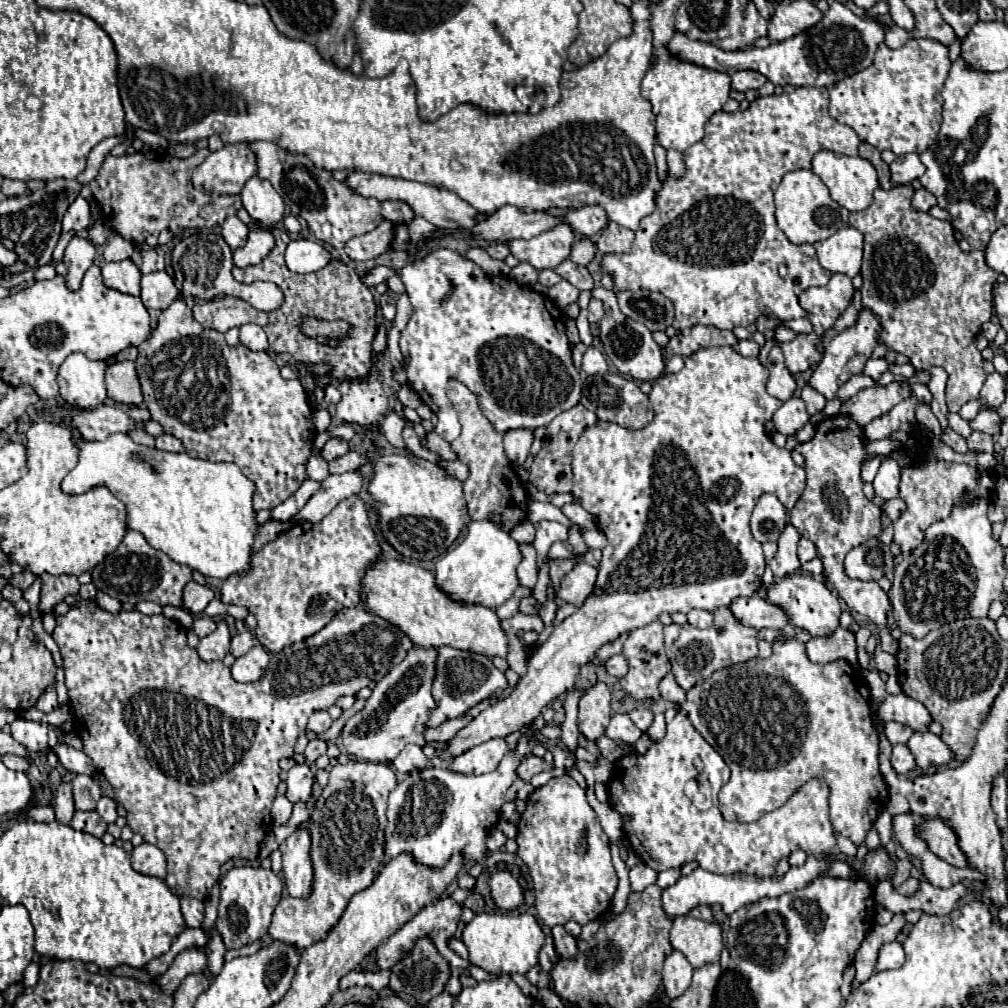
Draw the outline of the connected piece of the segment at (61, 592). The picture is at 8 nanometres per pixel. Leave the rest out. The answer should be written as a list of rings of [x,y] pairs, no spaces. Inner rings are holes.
[[[42,574],[42,592],[40,592],[40,614],[52,614],[54,606],[64,602],[68,594],[76,596],[80,590],[80,582],[76,576],[50,576]]]

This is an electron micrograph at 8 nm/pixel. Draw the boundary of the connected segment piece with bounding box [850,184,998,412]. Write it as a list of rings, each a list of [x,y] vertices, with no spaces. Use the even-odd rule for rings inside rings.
[[[910,184],[894,186],[890,190],[878,188],[874,192],[874,202],[866,210],[850,214],[850,226],[864,234],[862,306],[880,320],[880,344],[892,352],[908,356],[918,370],[940,366],[948,372],[946,402],[950,412],[958,412],[962,404],[980,396],[980,388],[986,380],[986,372],[982,370],[984,358],[976,348],[974,338],[982,324],[992,318],[992,290],[998,274],[986,266],[984,250],[960,250],[950,222],[932,218],[928,212],[916,212],[912,208],[912,196],[914,188]]]

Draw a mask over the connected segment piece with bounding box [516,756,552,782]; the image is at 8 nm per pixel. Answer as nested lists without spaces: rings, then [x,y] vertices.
[[[530,756],[530,758],[526,758],[526,760],[522,760],[522,762],[518,764],[516,774],[518,774],[522,780],[528,782],[534,774],[538,774],[538,772],[542,772],[542,770],[550,770],[550,768],[552,768],[552,764],[546,764],[542,758]]]

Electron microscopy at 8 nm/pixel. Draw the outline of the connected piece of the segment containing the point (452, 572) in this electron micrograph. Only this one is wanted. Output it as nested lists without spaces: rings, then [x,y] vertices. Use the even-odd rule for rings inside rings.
[[[478,520],[468,524],[468,536],[454,550],[448,550],[438,557],[434,576],[436,586],[442,592],[448,592],[452,600],[464,600],[464,604],[484,604],[486,608],[502,606],[518,588],[516,566],[520,564],[522,554],[518,542],[496,528],[488,520]]]

